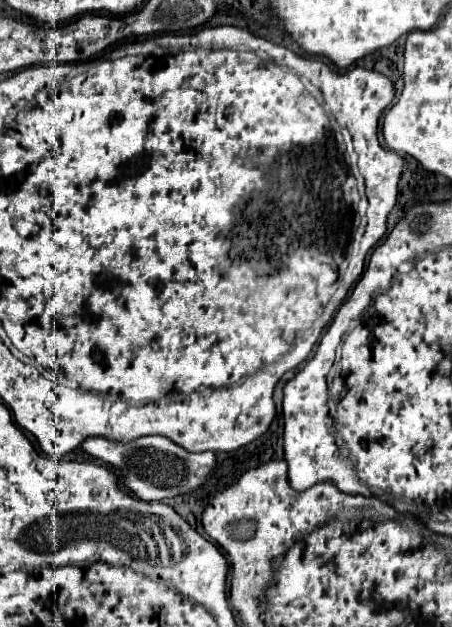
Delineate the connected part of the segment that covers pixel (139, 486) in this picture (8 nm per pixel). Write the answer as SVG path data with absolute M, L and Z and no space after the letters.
M89 437L83 441L83 451L115 467L121 473L123 487L143 501L163 501L197 489L207 481L215 467L215 453L189 453L167 437L139 437L131 443L113 443L103 437Z

